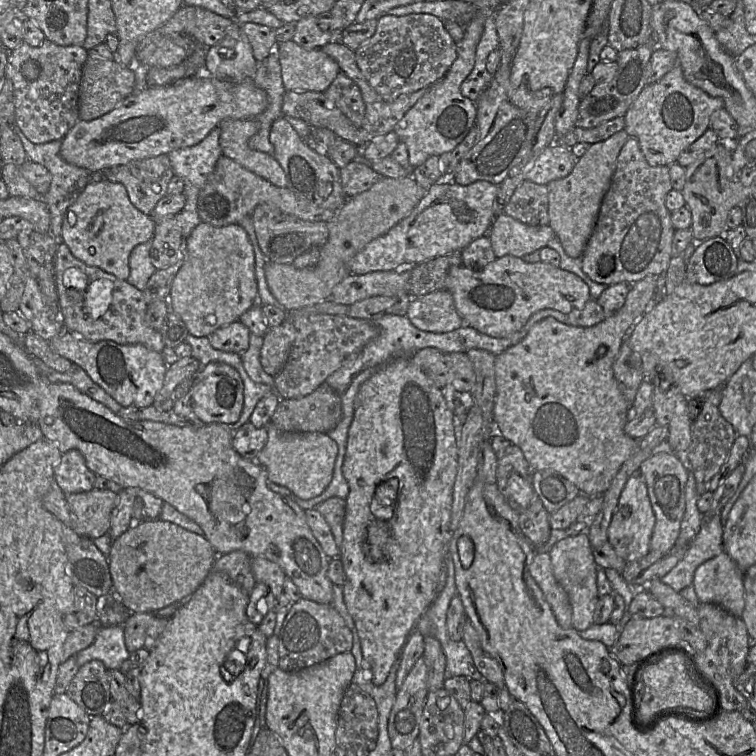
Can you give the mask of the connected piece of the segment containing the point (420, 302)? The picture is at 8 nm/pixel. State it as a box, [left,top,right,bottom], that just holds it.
[405,289,464,333]

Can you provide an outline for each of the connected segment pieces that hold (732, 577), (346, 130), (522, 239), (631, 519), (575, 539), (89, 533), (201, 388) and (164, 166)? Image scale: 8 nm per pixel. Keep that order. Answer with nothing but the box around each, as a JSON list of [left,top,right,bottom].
[[694,551,745,618],[282,91,364,149],[487,212,555,258],[607,473,655,562],[548,533,599,632],[66,488,118,539],[173,362,244,426],[102,154,174,216]]

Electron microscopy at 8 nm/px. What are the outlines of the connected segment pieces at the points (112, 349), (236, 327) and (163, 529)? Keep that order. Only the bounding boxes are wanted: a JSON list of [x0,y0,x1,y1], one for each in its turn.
[[49,329,168,409],[207,320,250,354],[108,519,218,614]]

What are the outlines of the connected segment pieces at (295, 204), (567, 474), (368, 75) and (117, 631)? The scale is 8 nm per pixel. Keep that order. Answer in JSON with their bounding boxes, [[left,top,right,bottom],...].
[[197,155,337,227],[494,276,657,497],[355,13,456,101],[75,625,129,670]]

